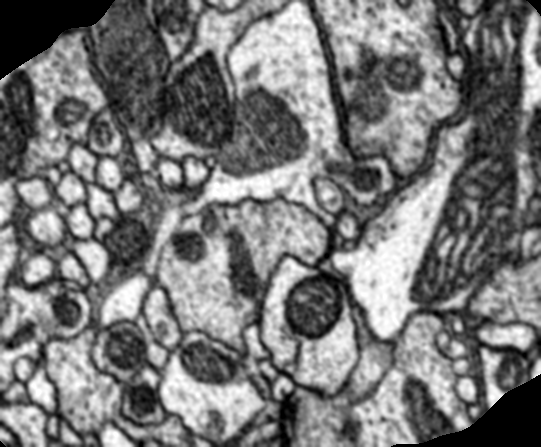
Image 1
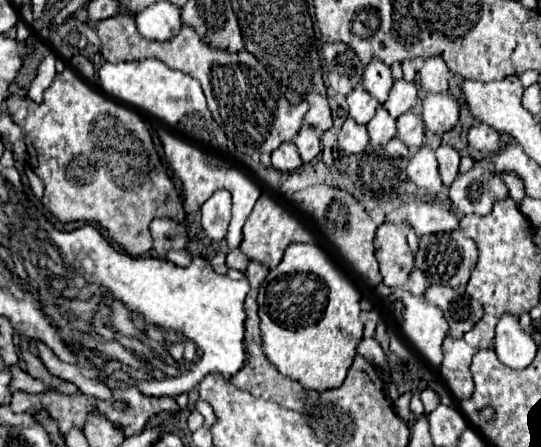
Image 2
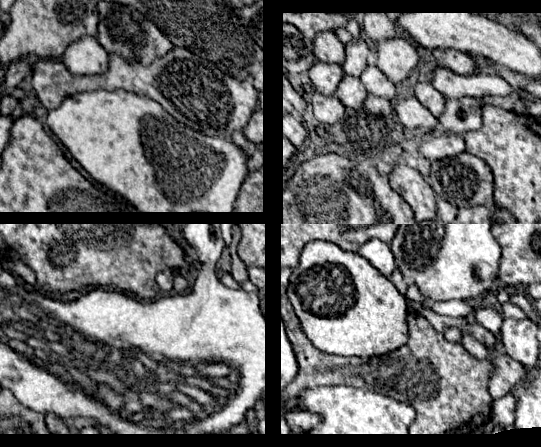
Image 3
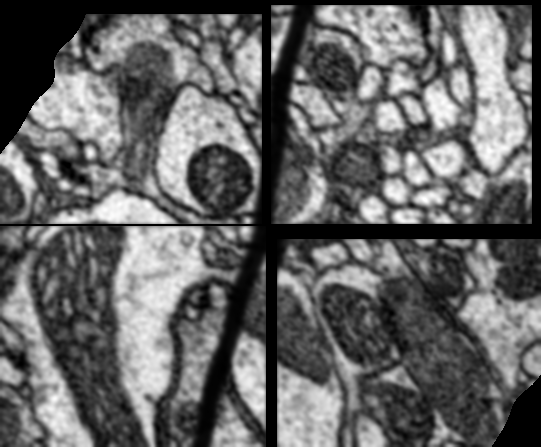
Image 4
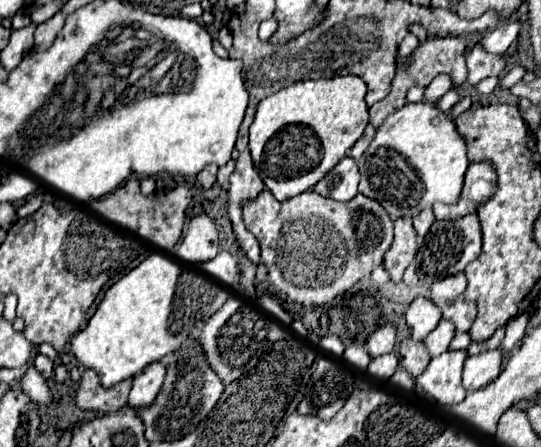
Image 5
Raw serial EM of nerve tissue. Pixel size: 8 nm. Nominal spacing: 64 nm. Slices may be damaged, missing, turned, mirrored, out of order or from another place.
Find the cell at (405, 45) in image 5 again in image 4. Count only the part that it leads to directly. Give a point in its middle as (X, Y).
(184, 33)

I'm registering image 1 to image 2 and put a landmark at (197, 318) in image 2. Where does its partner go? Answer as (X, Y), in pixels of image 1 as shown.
(396, 262)

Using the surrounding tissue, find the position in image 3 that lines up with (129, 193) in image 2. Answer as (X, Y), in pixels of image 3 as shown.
(117, 252)

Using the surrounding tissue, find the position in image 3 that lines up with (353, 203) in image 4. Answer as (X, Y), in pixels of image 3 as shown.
(328, 130)

